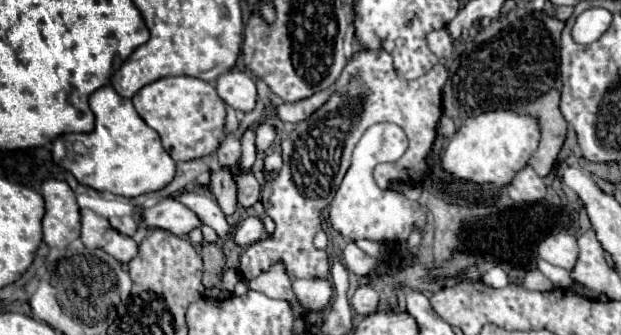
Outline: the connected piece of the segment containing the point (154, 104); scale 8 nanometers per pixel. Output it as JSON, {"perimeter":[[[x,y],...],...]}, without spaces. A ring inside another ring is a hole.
{"perimeter":[[[167,76],[167,78],[159,78],[159,80],[143,86],[133,96],[133,106],[135,106],[137,114],[147,122],[147,126],[151,126],[159,134],[163,148],[167,150],[167,154],[175,162],[187,162],[187,160],[195,160],[195,158],[213,154],[217,150],[221,138],[223,138],[225,102],[219,98],[215,86],[205,82],[205,80],[191,78],[191,76]]]}

